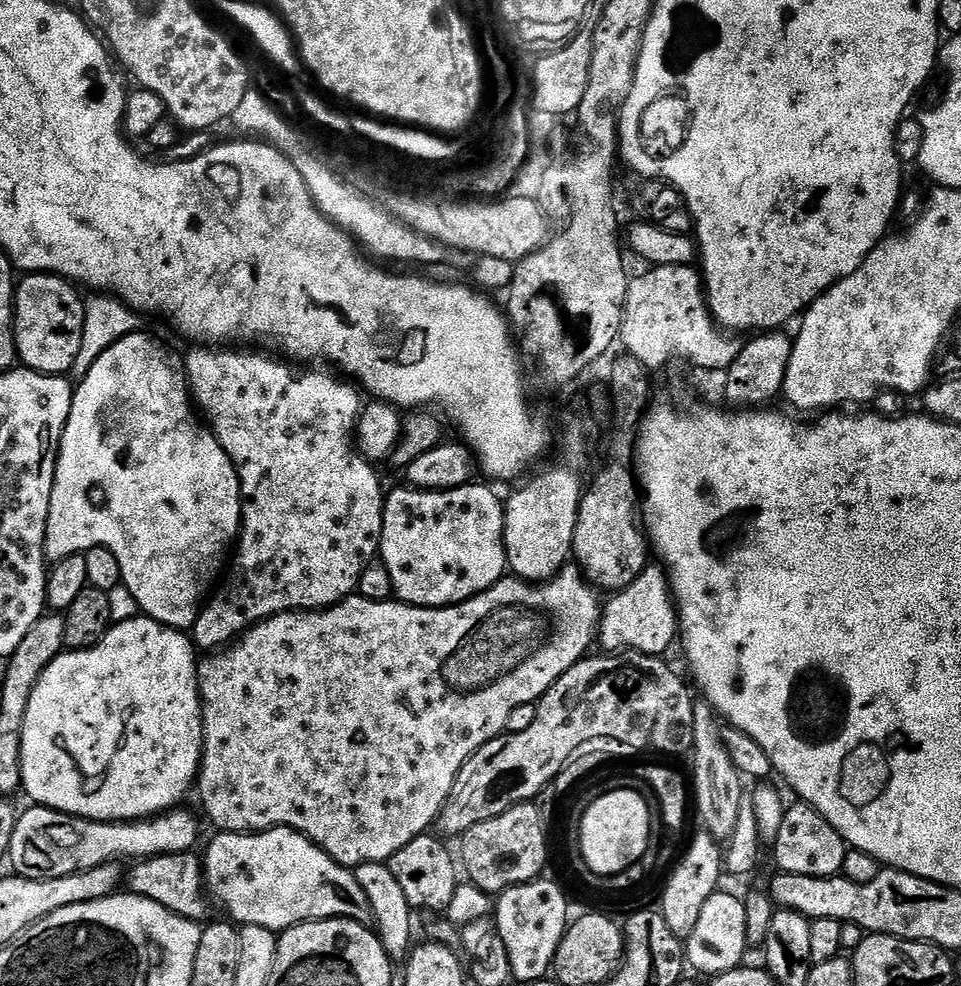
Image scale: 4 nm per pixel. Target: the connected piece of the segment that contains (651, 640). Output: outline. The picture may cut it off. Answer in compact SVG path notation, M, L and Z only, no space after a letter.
M649 566L644 573L630 586L615 593L612 600L603 605L600 613L600 626L598 629L598 644L608 654L615 654L625 650L641 652L647 656L665 655L664 651L678 640L678 617L676 605L668 586L668 578L660 566Z

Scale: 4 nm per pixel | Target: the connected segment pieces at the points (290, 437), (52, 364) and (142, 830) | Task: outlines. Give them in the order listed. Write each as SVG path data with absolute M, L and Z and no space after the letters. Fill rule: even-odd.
M196 346L193 347L193 352L189 354L188 360L183 361L185 372L188 374L188 391L192 393L192 399L195 407L202 413L203 419L206 421L207 427L212 429L212 433L218 438L218 442L222 446L222 450L226 450L226 454L231 458L232 465L236 468L236 473L240 479L240 499L242 501L240 505L240 534L238 537L238 545L240 549L236 552L236 557L232 560L232 569L228 572L228 577L224 580L224 585L220 589L211 593L210 599L199 610L199 616L196 620L196 624L190 629L191 639L194 641L197 649L203 650L219 650L232 643L233 640L244 635L253 624L259 624L261 620L269 620L272 616L277 616L283 612L307 612L309 610L319 610L321 608L329 608L331 604L336 604L340 600L346 599L347 596L353 595L359 589L360 579L364 573L364 567L367 564L371 564L373 560L377 559L380 551L380 539L382 538L382 522L384 521L384 498L386 495L385 489L380 489L380 480L376 477L377 469L373 465L369 464L359 452L356 451L356 445L354 443L354 433L356 431L356 420L360 417L362 411L362 403L360 404L360 396L362 392L355 383L349 382L347 379L341 378L339 375L331 376L328 372L292 372L293 365L285 362L283 359L277 358L275 355L269 354L264 350L256 350L260 352L235 352L235 347L228 346L223 350L217 350L212 346Z
M34 272L23 277L24 281L17 283L14 288L14 307L12 310L12 329L16 335L16 355L19 363L25 368L32 368L36 372L45 372L48 376L63 376L71 373L74 358L78 358L78 346L82 346L82 322L84 321L84 300L77 289L62 276L53 276L51 272Z
M39 806L29 807L29 812L21 811L13 830L13 838L9 844L7 859L12 860L11 871L17 876L26 878L62 878L62 874L74 874L82 870L90 870L94 866L102 866L113 862L135 862L150 856L164 856L168 852L187 852L195 849L196 820L184 810L169 810L159 816L147 820L131 822L105 822L103 820L83 820L81 816L67 816L64 812L55 812Z

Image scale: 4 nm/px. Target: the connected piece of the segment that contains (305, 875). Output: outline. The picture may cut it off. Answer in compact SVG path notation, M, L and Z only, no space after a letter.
M271 828L265 832L215 833L216 837L202 852L204 882L211 899L216 900L229 912L237 925L266 926L266 930L277 934L296 924L307 924L310 920L356 920L360 924L373 923L370 898L358 886L355 871L344 868L334 858L327 856L313 840L295 832L292 828Z

